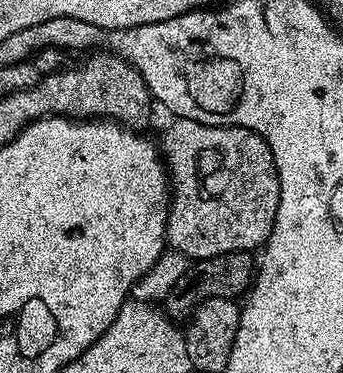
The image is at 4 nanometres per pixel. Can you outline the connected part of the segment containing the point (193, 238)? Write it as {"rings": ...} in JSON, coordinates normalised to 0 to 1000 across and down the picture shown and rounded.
{"rings":[[[507,316],[493,327],[499,332],[466,373],[466,405],[499,512],[496,571],[484,587],[487,657],[504,673],[534,676],[557,700],[630,692],[630,681],[738,678],[761,668],[793,627],[816,542],[816,488],[787,394],[720,343],[656,332],[606,338],[528,316]]]}

